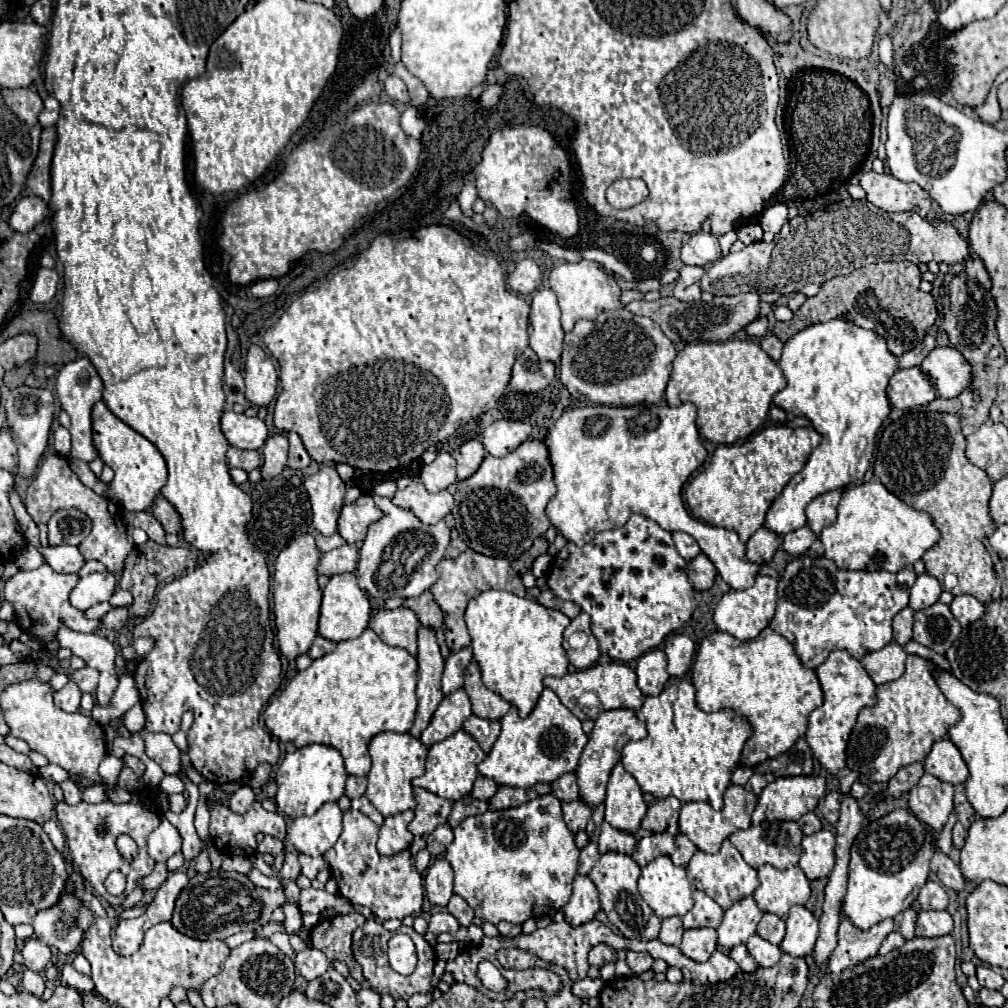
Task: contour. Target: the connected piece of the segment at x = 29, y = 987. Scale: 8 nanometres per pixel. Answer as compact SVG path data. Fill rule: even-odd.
M25 970L23 972L23 988L35 996L41 998L41 994L45 992L45 980L41 974L37 972L31 972L31 970Z

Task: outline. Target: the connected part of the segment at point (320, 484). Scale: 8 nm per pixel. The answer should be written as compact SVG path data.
M323 464L305 480L305 490L311 502L313 528L325 536L337 532L337 518L343 506L345 482L339 478L335 466Z

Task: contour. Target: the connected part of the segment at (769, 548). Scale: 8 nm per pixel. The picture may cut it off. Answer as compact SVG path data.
M759 528L751 538L749 542L745 544L747 546L747 560L753 562L753 564L767 564L771 562L773 554L777 552L777 536L773 532L769 532L767 528Z

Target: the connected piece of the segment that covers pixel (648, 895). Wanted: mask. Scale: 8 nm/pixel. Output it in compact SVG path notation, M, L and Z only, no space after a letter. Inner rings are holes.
M659 856L641 870L639 894L661 920L685 916L693 908L687 870L675 866L669 856Z

